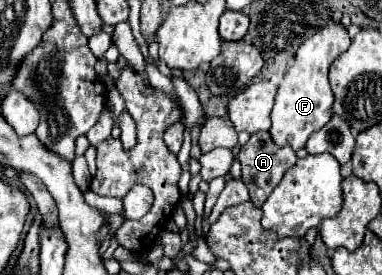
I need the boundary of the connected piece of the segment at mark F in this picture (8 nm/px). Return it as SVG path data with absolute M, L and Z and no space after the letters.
M329 18L323 28L319 28L311 38L307 38L295 54L295 64L287 70L285 80L279 84L275 106L271 112L271 136L279 146L289 144L293 150L305 146L311 132L323 128L333 116L333 92L329 86L329 66L351 46L351 36L341 20Z

